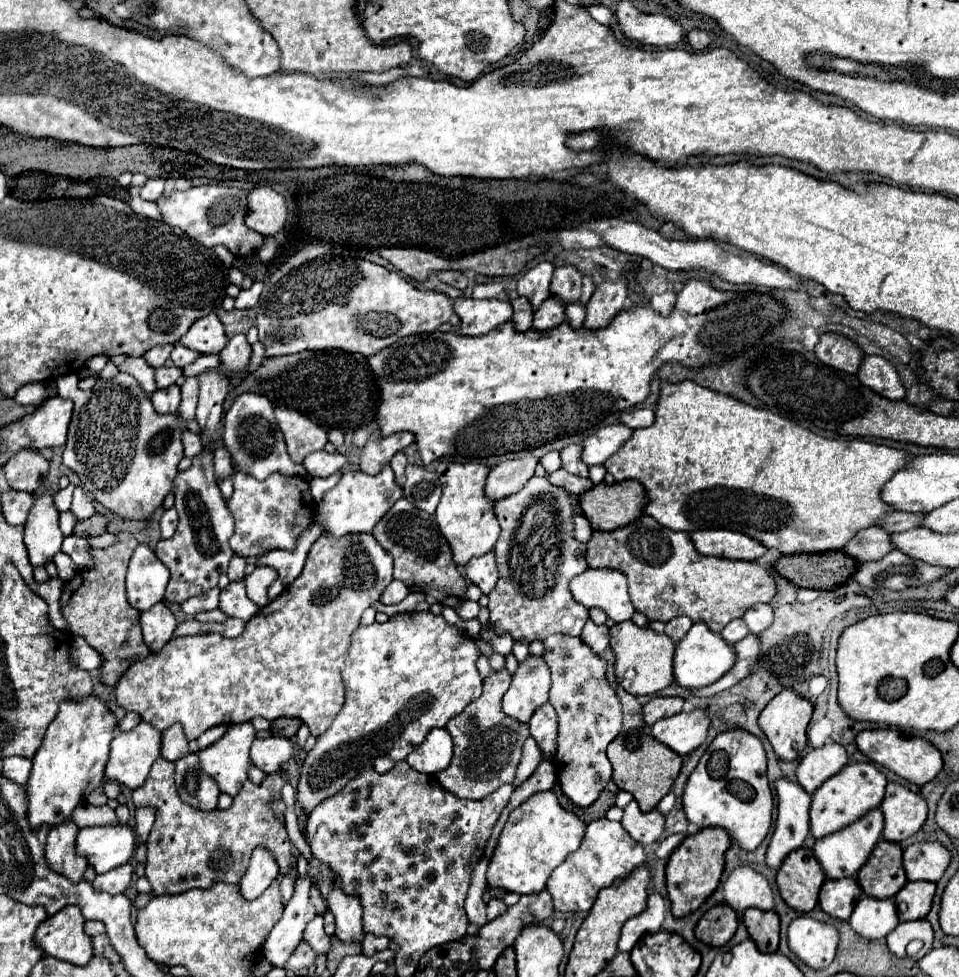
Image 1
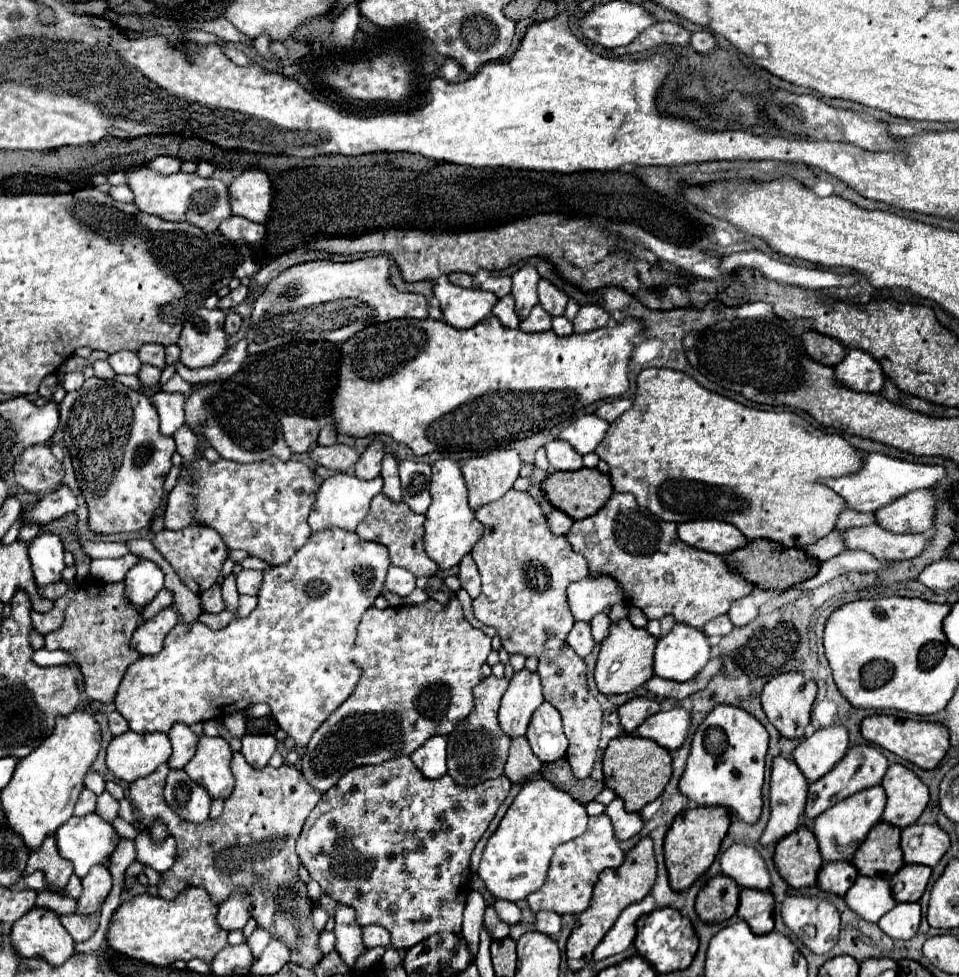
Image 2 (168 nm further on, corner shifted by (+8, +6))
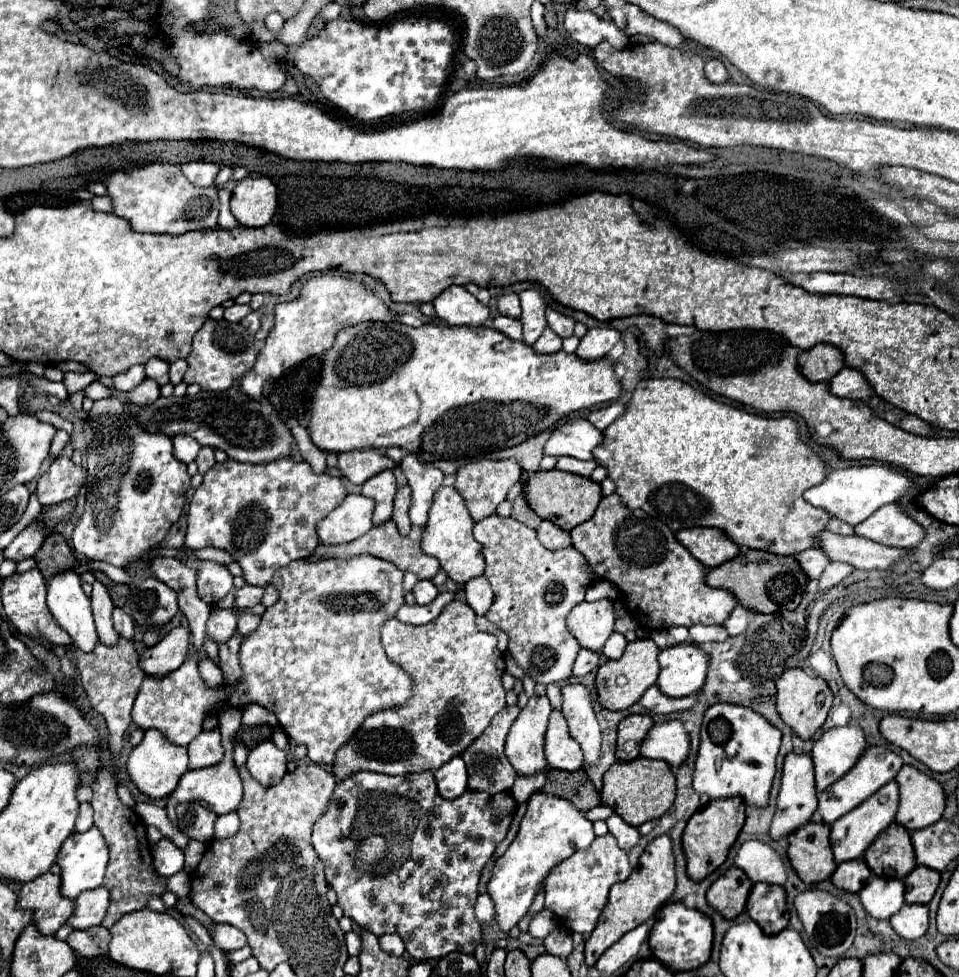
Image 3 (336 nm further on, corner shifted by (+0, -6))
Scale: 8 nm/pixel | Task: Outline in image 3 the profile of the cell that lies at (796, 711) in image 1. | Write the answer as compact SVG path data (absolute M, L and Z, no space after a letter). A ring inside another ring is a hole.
M790 667L782 673L782 677L778 679L778 713L784 719L784 723L788 723L794 733L802 739L810 739L814 735L816 729L820 729L826 721L826 715L832 707L832 691L828 687L828 683L820 677L812 677L808 675L804 669L800 667Z

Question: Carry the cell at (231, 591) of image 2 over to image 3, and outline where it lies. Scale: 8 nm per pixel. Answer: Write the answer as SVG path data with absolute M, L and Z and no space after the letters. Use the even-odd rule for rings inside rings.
M256 613L238 615L238 633L242 637L248 637L250 633L254 633L258 625L260 625L260 615L256 615Z

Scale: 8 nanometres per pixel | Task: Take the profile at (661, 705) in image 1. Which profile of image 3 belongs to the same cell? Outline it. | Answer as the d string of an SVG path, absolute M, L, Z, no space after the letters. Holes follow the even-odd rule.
M628 715L618 725L618 741L616 741L616 759L634 761L640 757L640 743L646 737L648 729L654 721L648 715Z

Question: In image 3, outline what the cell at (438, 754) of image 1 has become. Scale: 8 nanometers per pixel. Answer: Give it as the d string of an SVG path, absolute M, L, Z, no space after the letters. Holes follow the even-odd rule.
M452 757L450 763L434 771L438 781L438 791L444 799L456 799L468 789L468 771L462 757Z

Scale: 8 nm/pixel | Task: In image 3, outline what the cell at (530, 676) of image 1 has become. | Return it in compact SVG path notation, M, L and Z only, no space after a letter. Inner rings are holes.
M532 697L520 711L506 737L506 757L518 775L536 775L548 771L544 755L544 735L552 705L548 697Z

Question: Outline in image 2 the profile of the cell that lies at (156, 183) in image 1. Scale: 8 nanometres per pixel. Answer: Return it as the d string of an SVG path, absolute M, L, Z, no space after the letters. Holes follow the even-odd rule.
M158 157L152 163L148 163L148 167L156 173L178 173L180 171L180 159L174 157Z

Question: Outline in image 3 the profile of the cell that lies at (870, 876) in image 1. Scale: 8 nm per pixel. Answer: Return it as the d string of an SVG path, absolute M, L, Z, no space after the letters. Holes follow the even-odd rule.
M894 821L886 831L878 835L878 841L868 847L864 861L876 875L884 875L886 867L894 867L898 879L906 877L916 867L910 833Z

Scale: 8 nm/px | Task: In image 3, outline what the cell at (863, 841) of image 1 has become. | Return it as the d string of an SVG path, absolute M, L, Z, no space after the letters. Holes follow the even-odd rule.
M886 783L876 791L872 797L868 797L860 807L854 807L848 815L842 815L836 823L832 823L832 833L830 833L830 843L832 851L838 863L850 861L850 859L860 859L864 851L870 847L870 843L894 821L894 815L898 811L898 783Z

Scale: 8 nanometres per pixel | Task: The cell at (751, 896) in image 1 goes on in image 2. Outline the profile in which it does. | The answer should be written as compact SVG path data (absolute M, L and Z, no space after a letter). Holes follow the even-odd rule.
M732 845L728 851L722 853L720 865L722 873L734 879L740 891L744 887L766 891L770 887L770 875L764 865L764 859L752 847Z

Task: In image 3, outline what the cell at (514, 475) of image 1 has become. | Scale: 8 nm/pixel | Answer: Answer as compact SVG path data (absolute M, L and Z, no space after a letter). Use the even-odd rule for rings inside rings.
M480 459L480 461L466 463L456 471L454 489L464 497L464 503L472 519L482 521L484 517L490 517L496 511L496 507L506 499L508 489L520 481L520 473L522 473L522 467L512 459L506 459L506 461Z

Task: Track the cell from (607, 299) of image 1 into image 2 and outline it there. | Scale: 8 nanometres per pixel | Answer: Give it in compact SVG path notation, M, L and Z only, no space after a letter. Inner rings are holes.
M586 303L580 307L578 315L574 317L574 331L586 333L592 329L606 327L608 323L610 323L610 315L604 307L600 307L598 303Z

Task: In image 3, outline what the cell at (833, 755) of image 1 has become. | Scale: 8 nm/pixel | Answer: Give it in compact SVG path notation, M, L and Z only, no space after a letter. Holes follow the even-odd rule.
M856 725L832 727L814 743L812 759L816 769L816 789L824 791L846 775L866 749L864 731Z

